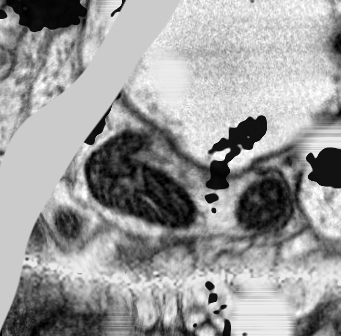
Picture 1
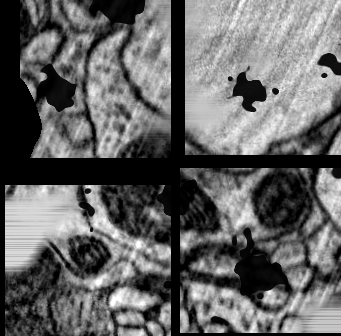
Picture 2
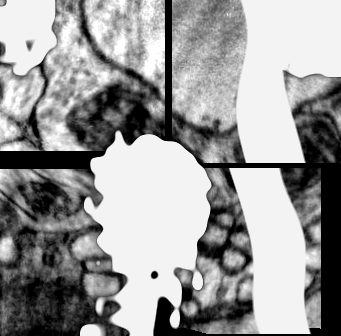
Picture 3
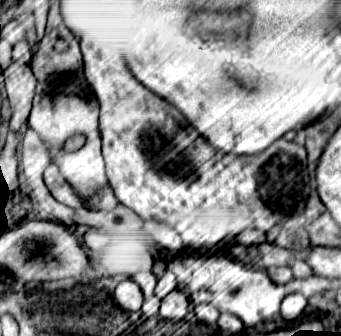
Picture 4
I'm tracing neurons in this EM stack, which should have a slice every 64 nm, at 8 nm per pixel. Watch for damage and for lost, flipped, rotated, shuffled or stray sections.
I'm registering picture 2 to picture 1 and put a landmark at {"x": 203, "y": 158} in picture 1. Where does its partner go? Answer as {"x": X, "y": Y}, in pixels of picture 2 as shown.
{"x": 220, "y": 146}

